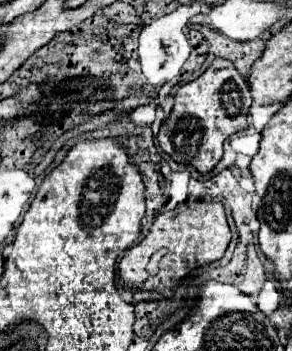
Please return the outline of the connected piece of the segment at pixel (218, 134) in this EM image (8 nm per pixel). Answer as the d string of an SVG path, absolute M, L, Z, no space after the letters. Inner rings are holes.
M216 58L202 76L178 88L174 96L174 108L160 126L160 148L174 162L192 166L200 174L208 174L220 162L224 142L232 134L248 128L246 116L250 104L252 96L248 82L238 74L230 60Z

